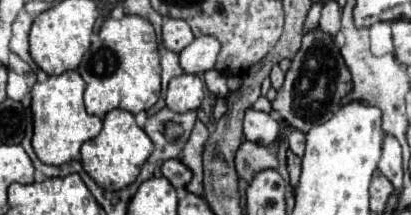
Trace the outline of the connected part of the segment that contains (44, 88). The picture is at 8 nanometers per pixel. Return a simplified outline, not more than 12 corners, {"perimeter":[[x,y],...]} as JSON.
{"perimeter":[[77,71],[31,90],[32,147],[47,165],[79,157],[101,119]]}

